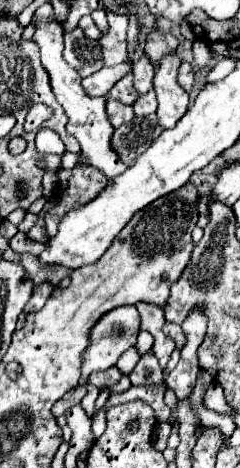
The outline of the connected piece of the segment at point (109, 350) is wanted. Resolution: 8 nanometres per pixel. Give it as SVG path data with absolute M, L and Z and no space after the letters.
M119 306L115 310L109 310L107 314L103 314L103 318L99 318L99 322L95 322L95 326L91 328L89 346L81 356L83 364L81 364L79 384L87 386L91 390L91 384L87 382L87 378L97 370L107 370L107 368L115 366L117 360L121 358L121 354L125 350L129 350L131 346L135 346L137 332L139 332L139 312L135 306Z

